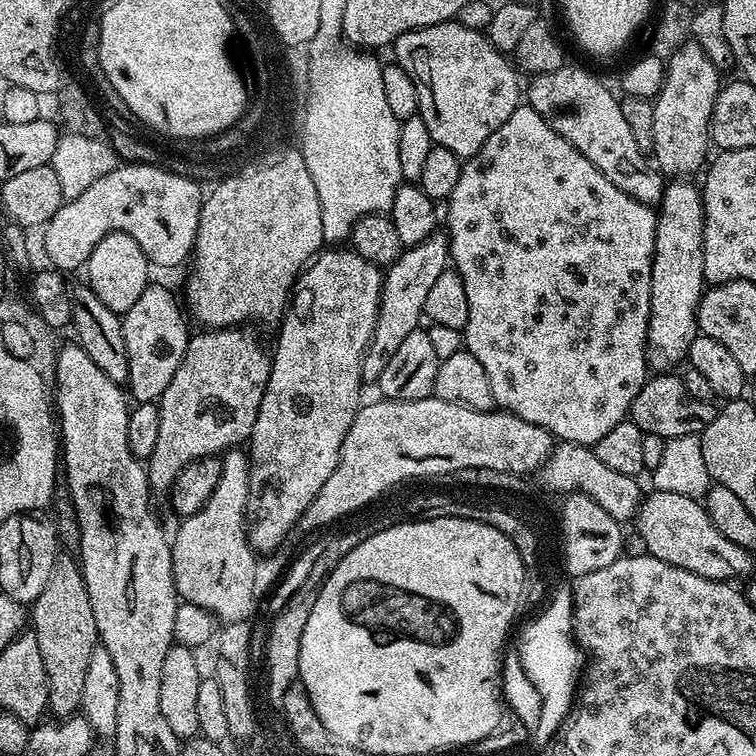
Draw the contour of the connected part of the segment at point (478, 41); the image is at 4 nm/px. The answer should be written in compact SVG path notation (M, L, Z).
M455 19L402 34L391 45L390 52L396 55L393 56L395 63L400 64L410 78L414 78L414 90L418 90L420 107L418 115L426 124L433 145L450 150L456 156L467 158L478 154L486 138L490 138L490 134L494 134L494 130L498 130L498 126L502 126L502 122L506 122L506 118L521 107L522 84L520 88L513 61L505 53L499 52L484 32L470 30L457 24Z

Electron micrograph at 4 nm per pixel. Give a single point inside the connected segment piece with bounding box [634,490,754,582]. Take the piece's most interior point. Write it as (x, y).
(673, 528)

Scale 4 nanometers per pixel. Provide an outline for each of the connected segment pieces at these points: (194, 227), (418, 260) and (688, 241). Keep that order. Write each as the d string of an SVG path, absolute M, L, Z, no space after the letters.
M121 163L110 174L98 178L94 186L88 187L78 198L64 200L59 210L50 217L47 224L42 228L44 233L44 252L53 269L65 270L64 268L83 269L88 263L90 254L102 238L111 232L130 234L138 246L142 246L142 254L153 265L160 268L176 268L180 263L187 261L192 255L192 247L196 241L198 230L198 218L202 203L201 185L197 181L179 176L173 172L167 172L161 168L155 168L152 164L129 164Z
M440 230L422 238L422 242L405 248L395 262L387 265L383 273L384 285L380 287L380 309L374 334L370 338L367 350L364 351L364 361L360 371L361 381L379 381L382 370L386 370L386 362L390 362L390 357L396 353L406 334L417 331L421 327L420 320L422 321L424 316L426 294L430 294L436 279L449 271L449 268L448 238Z
M676 178L665 187L664 196L660 199L658 211L656 212L656 241L654 242L654 254L652 255L652 285L650 286L650 322L648 323L648 366L653 373L664 374L675 366L679 360L683 361L690 350L690 342L698 335L696 327L696 311L700 305L700 297L706 291L706 281L704 278L704 267L702 266L702 230L704 229L704 197L701 189L696 188L684 178Z

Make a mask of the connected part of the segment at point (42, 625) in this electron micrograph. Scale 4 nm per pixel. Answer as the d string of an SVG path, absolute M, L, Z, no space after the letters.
M57 555L42 594L30 605L30 628L36 634L38 650L42 650L42 666L46 666L48 712L56 718L79 713L90 654L98 647L98 637L94 610L90 610L90 594L86 594L86 582L75 555Z

